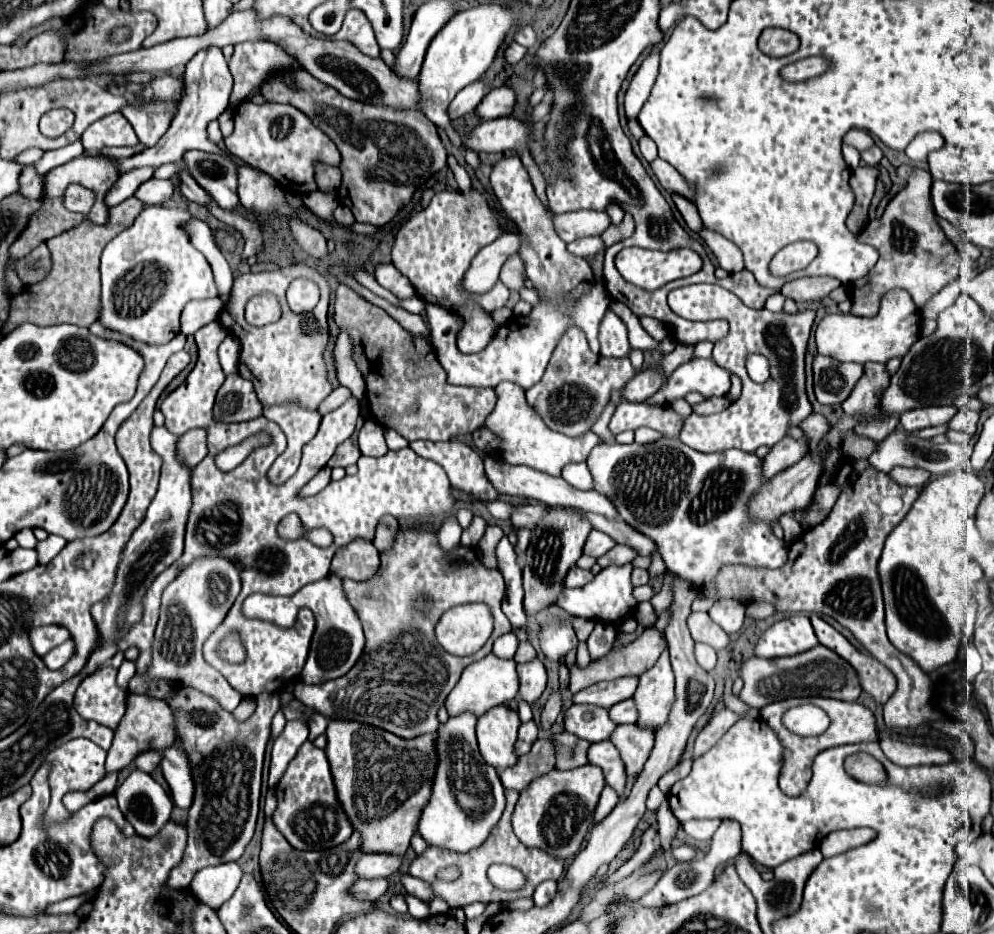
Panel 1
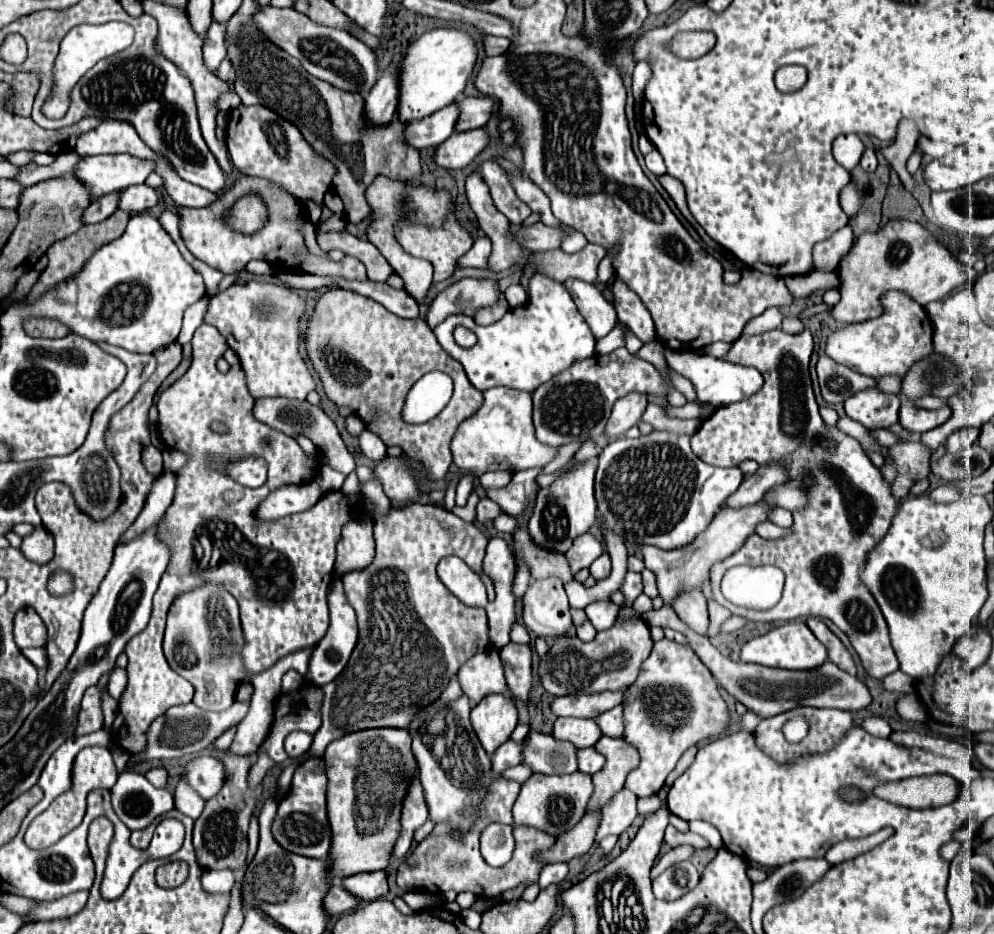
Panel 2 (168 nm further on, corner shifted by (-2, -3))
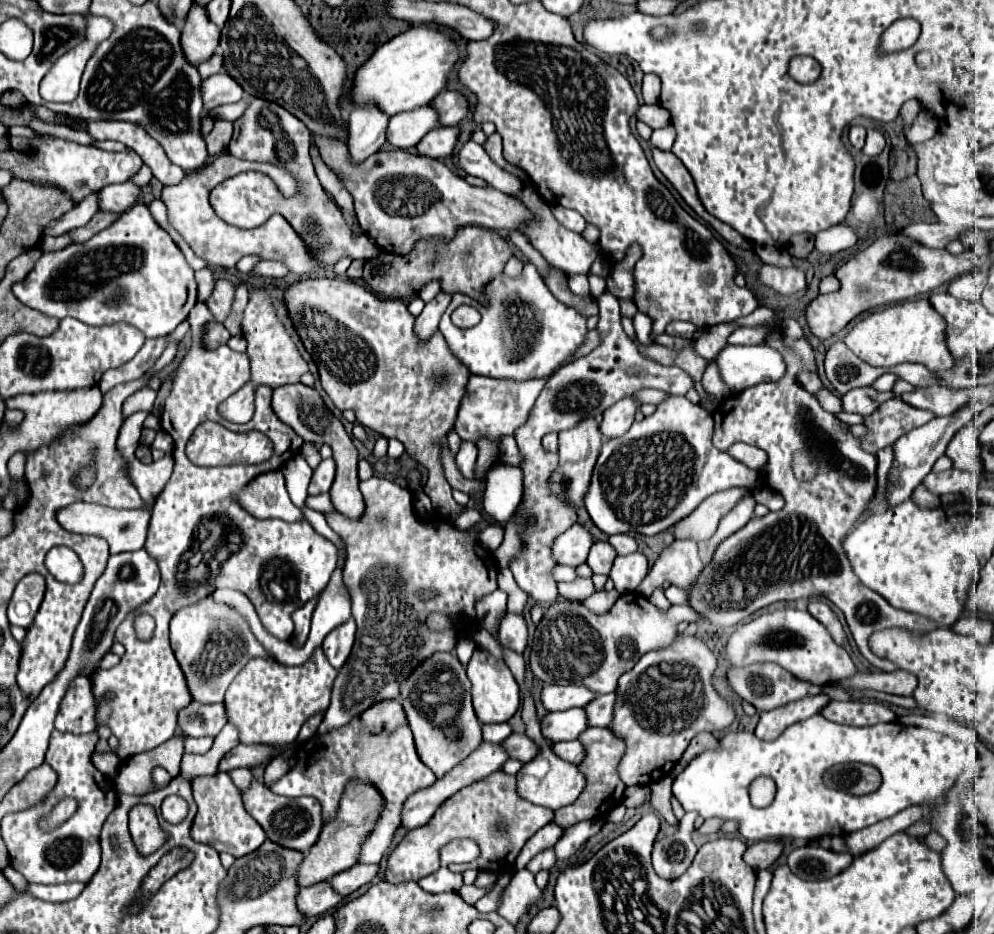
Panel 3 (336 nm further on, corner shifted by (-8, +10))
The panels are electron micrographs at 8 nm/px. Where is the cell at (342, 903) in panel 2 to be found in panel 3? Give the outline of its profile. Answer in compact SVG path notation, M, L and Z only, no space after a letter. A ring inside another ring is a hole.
M318 882L314 886L302 888L298 894L298 908L306 916L320 916L336 908L344 896L340 896L328 882Z

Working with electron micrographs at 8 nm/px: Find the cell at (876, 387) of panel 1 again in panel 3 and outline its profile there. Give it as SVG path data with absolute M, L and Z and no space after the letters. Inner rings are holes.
M872 386L854 388L842 396L842 406L846 412L856 412L862 416L872 414L882 402L894 398L894 392L878 392Z

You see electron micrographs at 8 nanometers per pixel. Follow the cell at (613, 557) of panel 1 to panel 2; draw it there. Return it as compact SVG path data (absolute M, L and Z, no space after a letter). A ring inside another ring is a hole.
M602 553L602 555L590 565L590 577L594 577L596 581L602 581L604 577L608 577L610 571L612 571L612 567L610 567L610 557L608 557L608 553Z

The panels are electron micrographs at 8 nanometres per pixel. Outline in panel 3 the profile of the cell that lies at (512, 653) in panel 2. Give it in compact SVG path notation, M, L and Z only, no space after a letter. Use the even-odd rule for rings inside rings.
M506 614L506 618L500 624L500 632L498 632L498 640L504 648L514 650L516 654L524 654L526 646L528 646L528 626L526 620L518 614Z

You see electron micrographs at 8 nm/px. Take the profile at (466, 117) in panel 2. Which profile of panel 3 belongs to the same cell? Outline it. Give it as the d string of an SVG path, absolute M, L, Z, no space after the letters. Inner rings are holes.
M444 90L432 102L440 114L440 126L458 126L470 114L470 100L462 92Z

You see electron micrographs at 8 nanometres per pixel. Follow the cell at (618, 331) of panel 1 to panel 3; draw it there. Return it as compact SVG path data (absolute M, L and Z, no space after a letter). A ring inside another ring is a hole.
M524 186L520 200L538 216L538 222L532 222L532 224L528 224L528 226L524 228L524 236L526 236L526 238L532 242L532 246L546 258L546 262L552 264L552 266L556 266L556 268L560 268L560 270L564 270L568 276L574 276L574 274L584 274L584 276L588 276L588 274L590 274L590 266L592 266L592 262L594 262L594 258L596 258L596 252L594 252L592 244L586 242L580 234L570 232L570 230L566 230L564 226L560 226L560 224L554 220L552 212L550 212L550 206L540 198L540 194L538 194L538 190L536 190L534 186Z

